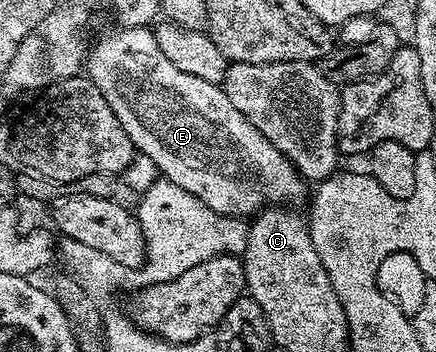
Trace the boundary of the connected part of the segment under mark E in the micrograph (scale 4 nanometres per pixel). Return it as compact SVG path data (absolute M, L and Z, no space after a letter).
M117 27L114 33L109 33L106 37L101 37L97 42L92 42L91 48L88 50L84 72L95 83L95 87L99 87L99 91L103 91L103 99L107 99L107 103L111 107L111 111L115 111L115 119L119 119L119 123L123 127L123 131L127 131L127 135L131 139L134 150L138 154L141 153L158 169L160 176L164 180L175 183L175 187L183 191L191 191L191 195L195 199L199 199L203 203L207 203L207 207L211 207L211 211L219 211L228 217L240 217L242 219L252 218L266 207L293 207L296 201L301 201L305 197L305 188L307 182L304 177L298 173L297 168L287 159L287 155L283 155L283 151L279 151L273 144L259 132L243 115L243 111L231 104L231 99L227 99L224 88L215 83L207 83L207 79L198 79L196 75L187 75L187 71L179 71L179 67L175 67L175 63L171 63L171 59L167 59L167 55L163 55L163 51L159 51L159 43L155 36L154 30L149 27Z

